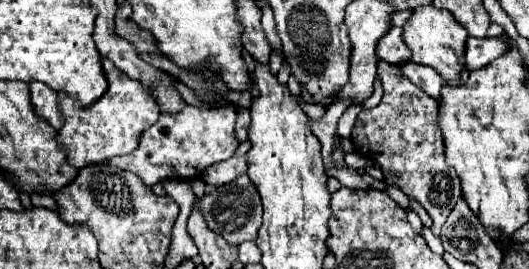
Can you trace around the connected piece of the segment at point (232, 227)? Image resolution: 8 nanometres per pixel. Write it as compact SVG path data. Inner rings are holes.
M238 176L234 182L216 188L214 192L204 194L202 198L202 210L206 214L208 226L216 232L222 234L222 238L234 246L238 246L244 240L256 240L258 226L262 224L262 204L258 198L256 186L250 182L250 178Z

